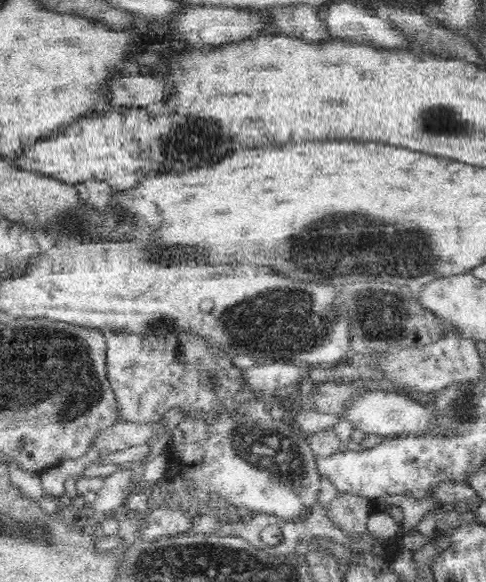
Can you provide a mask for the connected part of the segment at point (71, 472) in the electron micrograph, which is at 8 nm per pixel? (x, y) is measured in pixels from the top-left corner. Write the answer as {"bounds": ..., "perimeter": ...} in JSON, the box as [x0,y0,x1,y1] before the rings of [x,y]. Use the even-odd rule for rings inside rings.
{"bounds":[40,446,100,499],"perimeter":[[[95,446],[80,459],[69,459],[40,472],[43,490],[51,497],[61,499],[65,494],[64,483],[68,480],[68,476],[80,476],[88,466],[98,464],[100,456],[100,450]]]}

